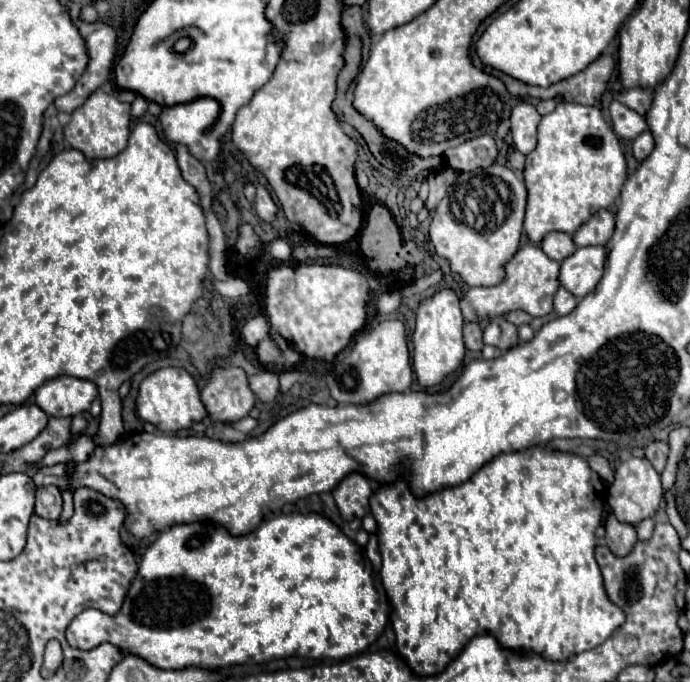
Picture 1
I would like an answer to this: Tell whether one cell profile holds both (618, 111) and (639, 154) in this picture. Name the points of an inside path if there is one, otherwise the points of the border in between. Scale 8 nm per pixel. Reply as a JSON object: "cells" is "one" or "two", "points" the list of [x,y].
{"cells":"two","points":[[630,143],[633,142],[638,136],[640,136],[642,132],[646,132],[646,130],[649,130]]}

